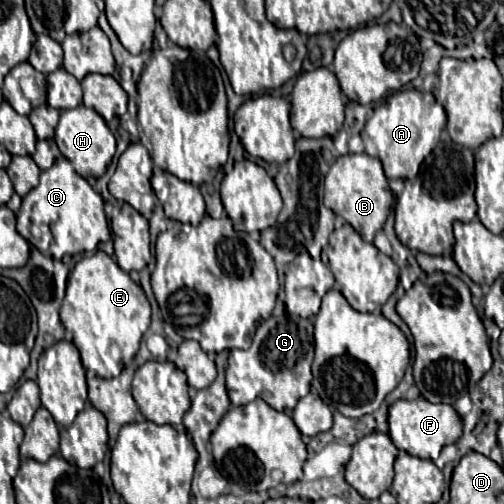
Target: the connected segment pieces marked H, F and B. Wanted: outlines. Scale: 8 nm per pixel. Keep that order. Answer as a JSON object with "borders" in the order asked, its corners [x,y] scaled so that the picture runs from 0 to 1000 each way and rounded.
{"borders":[[[[165,208],[121,220],[121,236],[109,256],[109,280],[117,300],[145,323],[149,339],[169,355],[200,351],[228,308],[228,272],[216,260],[208,236],[188,216],[177,216]]],[[[843,788],[819,796],[792,792],[772,808],[772,867],[788,891],[808,895],[812,903],[863,915],[879,883],[903,879],[915,867],[915,827],[895,804],[851,800]]],[[[728,304],[673,312],[645,349],[643,407],[653,411],[665,427],[692,438],[704,450],[704,458],[732,482],[740,478],[744,462],[760,450],[760,442],[772,427],[776,399],[780,399],[780,383],[772,375],[768,351],[760,343],[756,319]]]]}

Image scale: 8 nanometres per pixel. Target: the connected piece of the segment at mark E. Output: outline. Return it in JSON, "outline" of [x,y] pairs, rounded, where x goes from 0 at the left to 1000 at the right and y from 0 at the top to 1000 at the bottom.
{"outline":[[[192,498],[181,510],[165,510],[137,542],[129,597],[121,605],[121,641],[145,665],[165,728],[204,752],[220,752],[264,720],[280,669],[300,641],[300,605],[280,565],[212,502]]]}

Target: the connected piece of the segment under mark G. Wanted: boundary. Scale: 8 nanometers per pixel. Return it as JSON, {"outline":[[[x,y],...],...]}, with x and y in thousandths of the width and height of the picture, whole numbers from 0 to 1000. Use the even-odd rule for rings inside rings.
{"outline":[[[538,629],[530,641],[518,641],[506,657],[502,681],[494,692],[462,692],[454,700],[450,724],[450,780],[462,804],[490,804],[506,788],[526,788],[526,800],[550,815],[581,815],[589,796],[613,780],[617,764],[617,720],[621,720],[621,677],[613,669],[613,637],[601,633],[601,645],[585,641],[577,629]]]}

